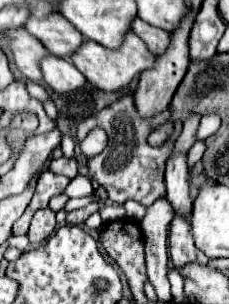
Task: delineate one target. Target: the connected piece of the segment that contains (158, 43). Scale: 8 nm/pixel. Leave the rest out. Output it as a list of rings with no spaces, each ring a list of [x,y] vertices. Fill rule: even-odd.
[[[141,18],[131,22],[131,32],[135,32],[147,44],[147,48],[153,54],[161,54],[169,44],[169,32],[165,32],[161,28],[155,28],[155,26],[143,22]]]

